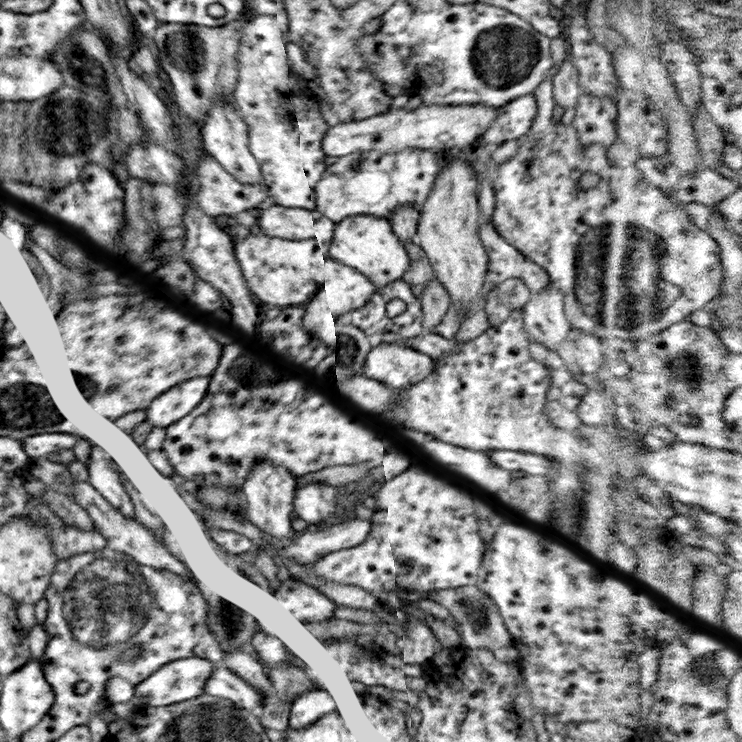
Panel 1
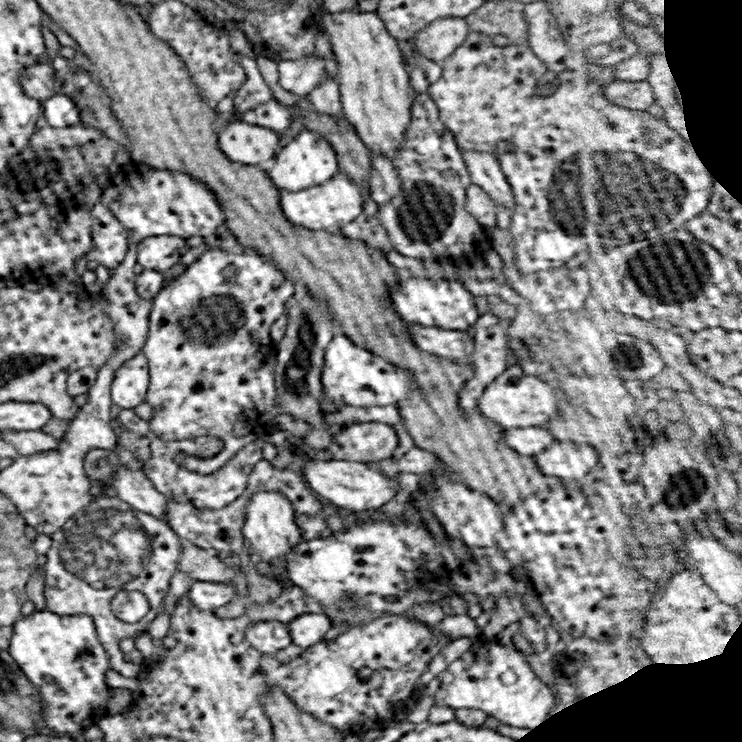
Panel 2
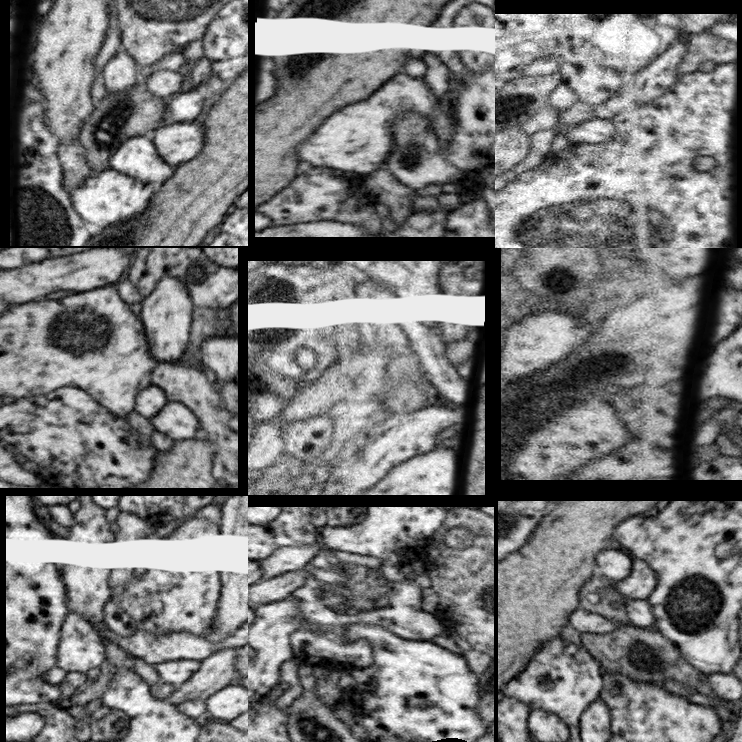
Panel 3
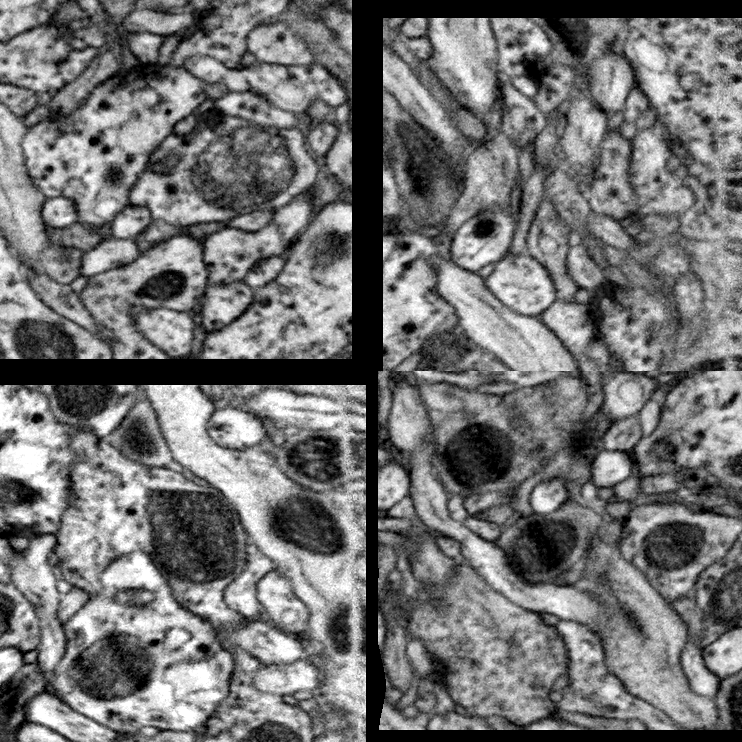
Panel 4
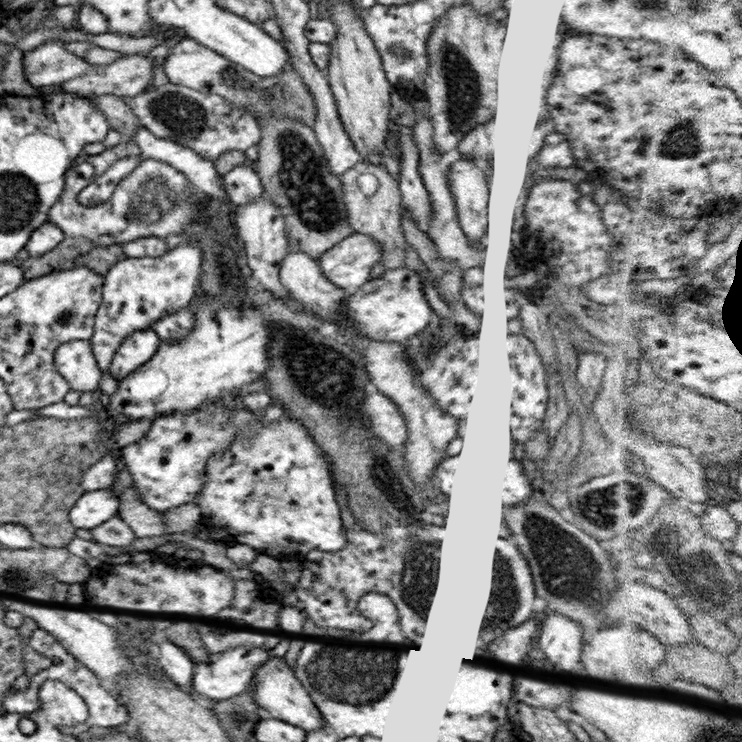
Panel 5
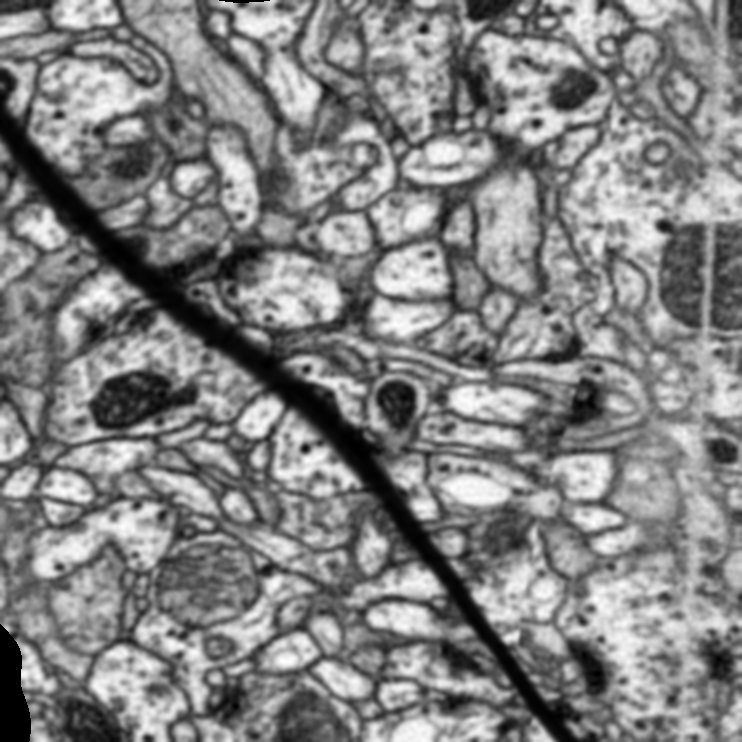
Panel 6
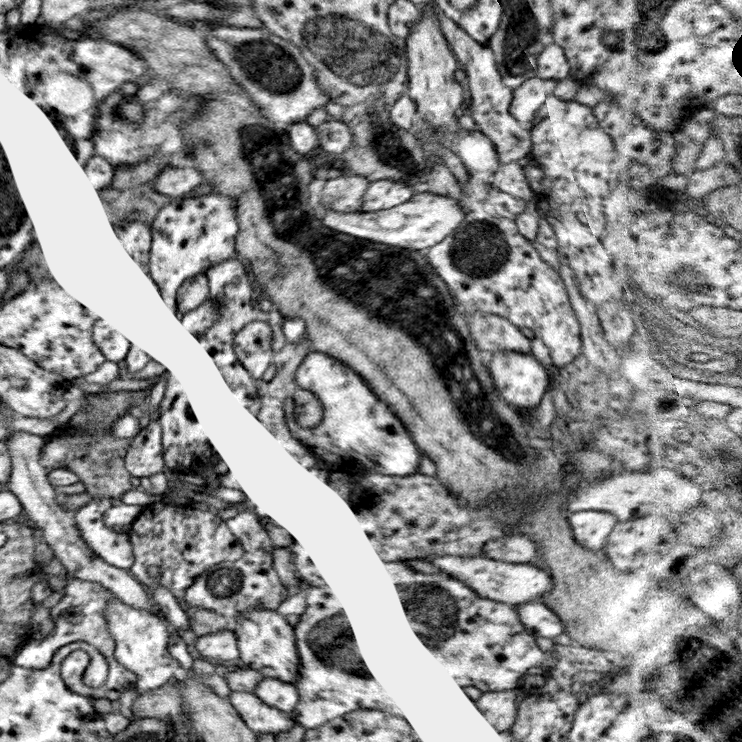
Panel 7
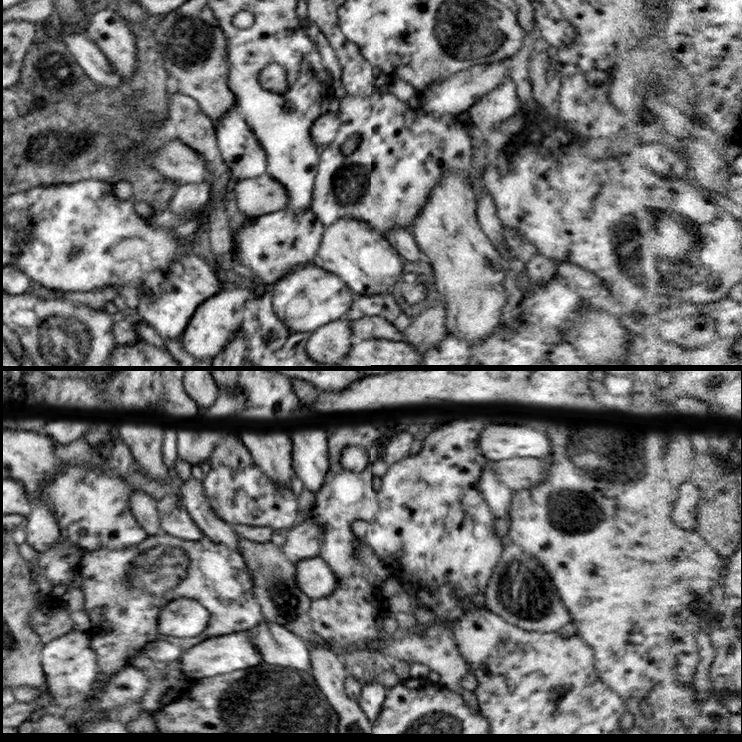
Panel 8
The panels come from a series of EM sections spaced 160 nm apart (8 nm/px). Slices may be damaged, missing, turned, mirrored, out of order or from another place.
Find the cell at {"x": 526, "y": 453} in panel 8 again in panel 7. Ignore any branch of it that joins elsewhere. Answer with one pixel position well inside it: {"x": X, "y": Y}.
{"x": 594, "y": 530}

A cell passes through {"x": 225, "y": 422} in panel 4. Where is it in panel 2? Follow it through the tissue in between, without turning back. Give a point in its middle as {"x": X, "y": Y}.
{"x": 437, "y": 303}

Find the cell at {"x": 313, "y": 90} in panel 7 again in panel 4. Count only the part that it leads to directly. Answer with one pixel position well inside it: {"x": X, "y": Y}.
{"x": 292, "y": 88}

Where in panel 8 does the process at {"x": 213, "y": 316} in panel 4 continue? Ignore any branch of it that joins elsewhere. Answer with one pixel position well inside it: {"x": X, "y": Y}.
{"x": 210, "y": 329}

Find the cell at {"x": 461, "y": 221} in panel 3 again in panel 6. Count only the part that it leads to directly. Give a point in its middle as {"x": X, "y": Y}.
{"x": 327, "y": 525}

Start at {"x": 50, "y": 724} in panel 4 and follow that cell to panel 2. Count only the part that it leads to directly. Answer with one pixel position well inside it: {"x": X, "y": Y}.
{"x": 270, "y": 525}

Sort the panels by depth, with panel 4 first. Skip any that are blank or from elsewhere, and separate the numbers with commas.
4, 5, 7, 3, 2, 6, 1, 8

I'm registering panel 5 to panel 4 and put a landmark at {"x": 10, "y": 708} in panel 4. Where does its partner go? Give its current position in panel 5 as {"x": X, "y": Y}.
{"x": 254, "y": 703}

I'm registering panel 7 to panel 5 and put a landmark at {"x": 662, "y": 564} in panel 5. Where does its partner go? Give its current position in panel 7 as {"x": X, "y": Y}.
{"x": 695, "y": 459}

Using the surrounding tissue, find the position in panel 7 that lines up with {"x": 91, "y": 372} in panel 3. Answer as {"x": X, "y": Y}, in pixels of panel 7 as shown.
{"x": 350, "y": 682}

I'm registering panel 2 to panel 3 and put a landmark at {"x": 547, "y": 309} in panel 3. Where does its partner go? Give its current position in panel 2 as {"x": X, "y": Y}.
{"x": 694, "y": 512}

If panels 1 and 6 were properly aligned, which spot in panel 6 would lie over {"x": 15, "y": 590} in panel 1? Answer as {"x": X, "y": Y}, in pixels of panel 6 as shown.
{"x": 116, "y": 572}

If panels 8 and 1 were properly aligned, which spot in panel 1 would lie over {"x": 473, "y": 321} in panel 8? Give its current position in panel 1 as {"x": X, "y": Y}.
{"x": 464, "y": 328}

